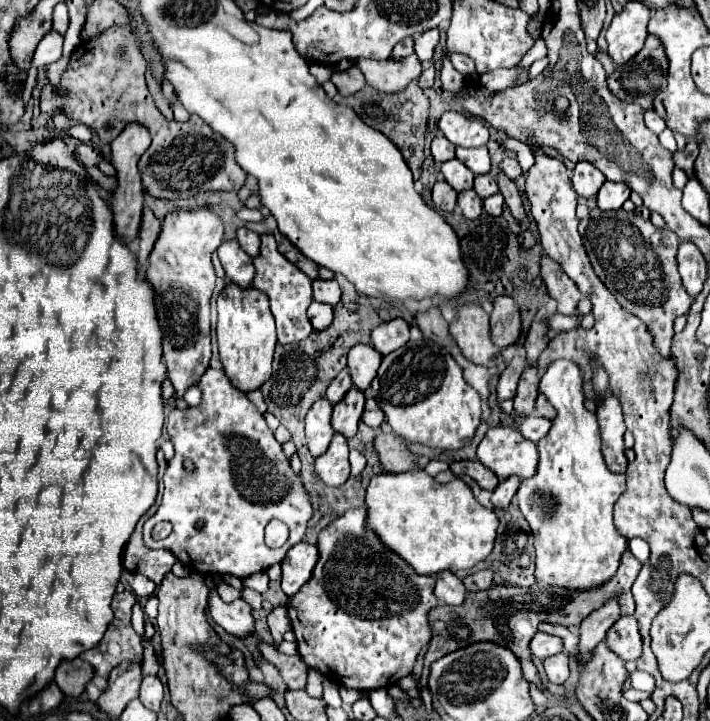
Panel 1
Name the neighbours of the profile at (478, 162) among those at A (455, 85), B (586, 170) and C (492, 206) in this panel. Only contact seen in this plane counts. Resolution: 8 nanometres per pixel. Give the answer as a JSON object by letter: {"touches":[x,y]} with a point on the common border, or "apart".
{"A":"apart","B":"apart","C":"apart"}

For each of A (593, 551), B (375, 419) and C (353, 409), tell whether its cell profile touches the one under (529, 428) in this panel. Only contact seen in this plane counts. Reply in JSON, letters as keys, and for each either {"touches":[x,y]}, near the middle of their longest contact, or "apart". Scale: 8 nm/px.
{"A":{"touches":[546,432]},"B":"apart","C":"apart"}

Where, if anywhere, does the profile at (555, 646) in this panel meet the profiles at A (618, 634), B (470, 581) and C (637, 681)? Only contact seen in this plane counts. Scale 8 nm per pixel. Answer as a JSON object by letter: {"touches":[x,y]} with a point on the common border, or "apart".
{"A":"apart","B":"apart","C":"apart"}

